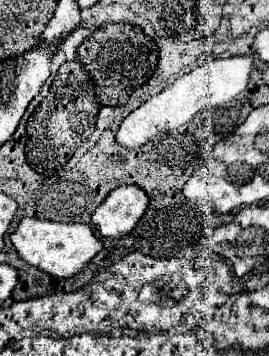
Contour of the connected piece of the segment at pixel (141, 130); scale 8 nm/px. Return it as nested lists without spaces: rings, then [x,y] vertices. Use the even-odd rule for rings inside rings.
[[[252,55],[204,61],[202,65],[194,67],[190,73],[178,77],[162,93],[150,97],[136,111],[132,111],[120,123],[120,127],[116,131],[116,143],[126,149],[138,149],[138,147],[146,145],[150,139],[154,139],[156,135],[192,121],[192,117],[198,111],[232,101],[238,93],[242,93],[246,89],[250,71],[252,71]]]

